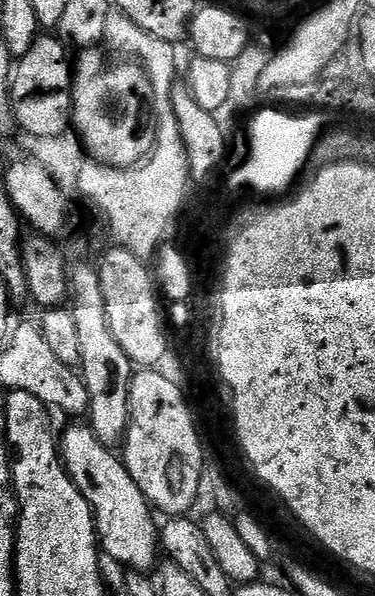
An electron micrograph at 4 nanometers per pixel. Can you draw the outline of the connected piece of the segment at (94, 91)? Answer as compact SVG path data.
M84 50L79 53L80 64L75 65L72 77L71 127L83 145L83 150L93 161L107 164L113 168L126 168L141 163L154 147L154 132L151 127L140 124L144 116L144 99L152 92L152 82L147 72L136 62L104 65L100 50Z

